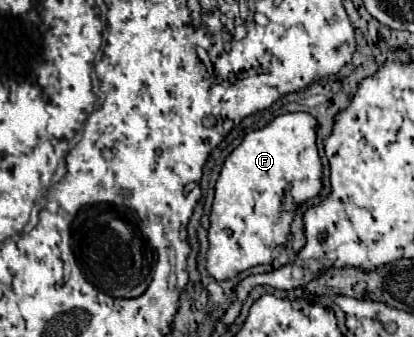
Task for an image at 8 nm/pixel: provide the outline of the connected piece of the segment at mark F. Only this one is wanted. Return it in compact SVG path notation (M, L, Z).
M284 114L274 118L262 130L246 134L242 144L226 158L216 182L208 230L210 250L206 256L206 268L216 280L230 280L256 264L272 262L272 250L288 242L296 208L306 200L316 198L322 190L322 162L316 148L316 130L318 120L312 114Z

